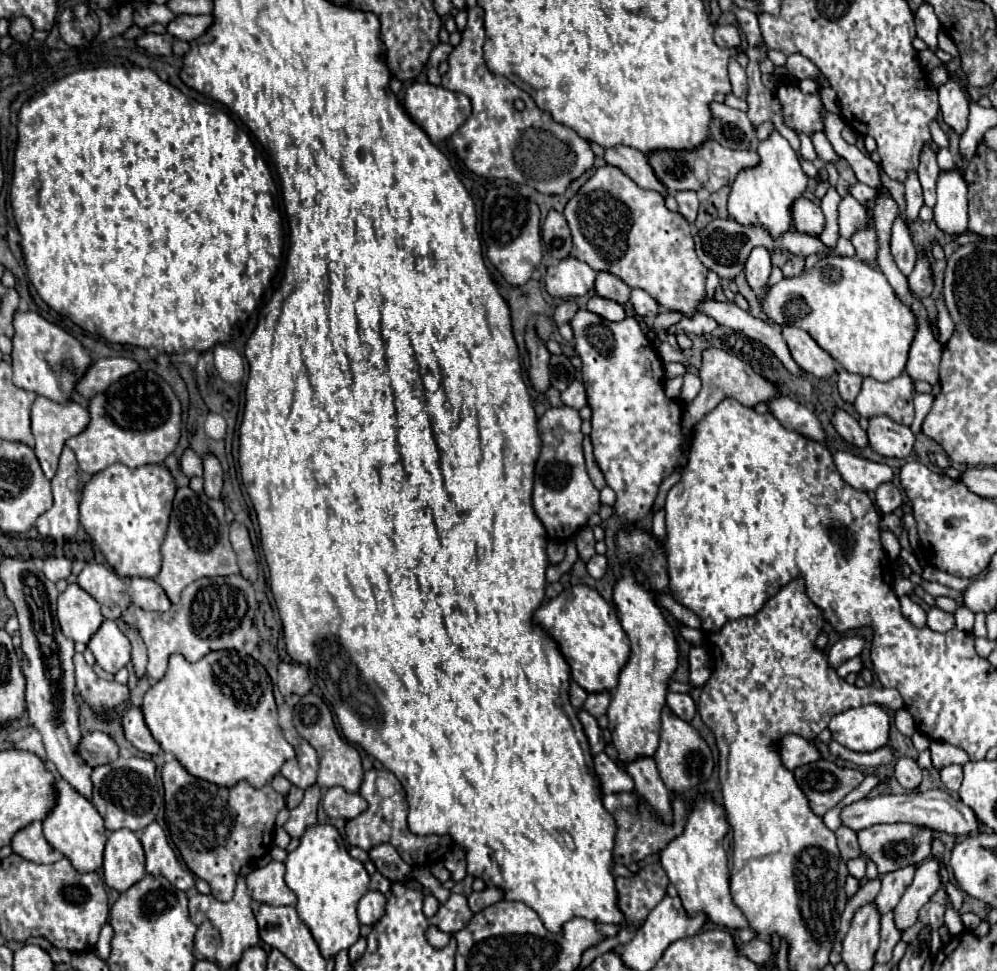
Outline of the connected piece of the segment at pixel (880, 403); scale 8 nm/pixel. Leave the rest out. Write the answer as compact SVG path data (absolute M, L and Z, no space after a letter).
M899 375L887 383L871 377L863 379L861 391L855 399L855 409L861 417L887 415L901 425L913 423L913 381L909 375Z

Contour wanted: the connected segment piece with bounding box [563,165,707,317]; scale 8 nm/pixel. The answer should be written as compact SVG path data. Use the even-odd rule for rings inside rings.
M603 165L565 205L565 219L573 235L571 255L595 271L609 271L629 287L647 291L661 307L695 315L695 305L705 295L707 267L695 255L691 223L665 207L657 191L637 187L623 171Z

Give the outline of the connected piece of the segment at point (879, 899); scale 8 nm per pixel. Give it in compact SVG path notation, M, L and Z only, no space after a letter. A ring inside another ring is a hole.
M907 865L907 867L901 867L899 871L891 871L881 877L881 891L875 897L879 913L887 913L897 907L901 895L913 881L913 875L915 875L915 865Z

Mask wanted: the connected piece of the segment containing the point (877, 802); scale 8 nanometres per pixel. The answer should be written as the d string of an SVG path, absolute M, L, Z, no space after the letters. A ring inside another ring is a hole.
M931 789L925 793L911 793L911 795L881 795L875 799L861 799L849 807L845 807L841 811L841 821L843 825L851 827L853 831L861 831L867 827L873 827L877 823L911 823L911 825L923 825L923 827L931 827L933 831L939 833L949 833L949 835L971 835L977 833L981 823L975 817L975 813L971 811L971 807L967 807L963 801L953 799L947 791L941 789Z

